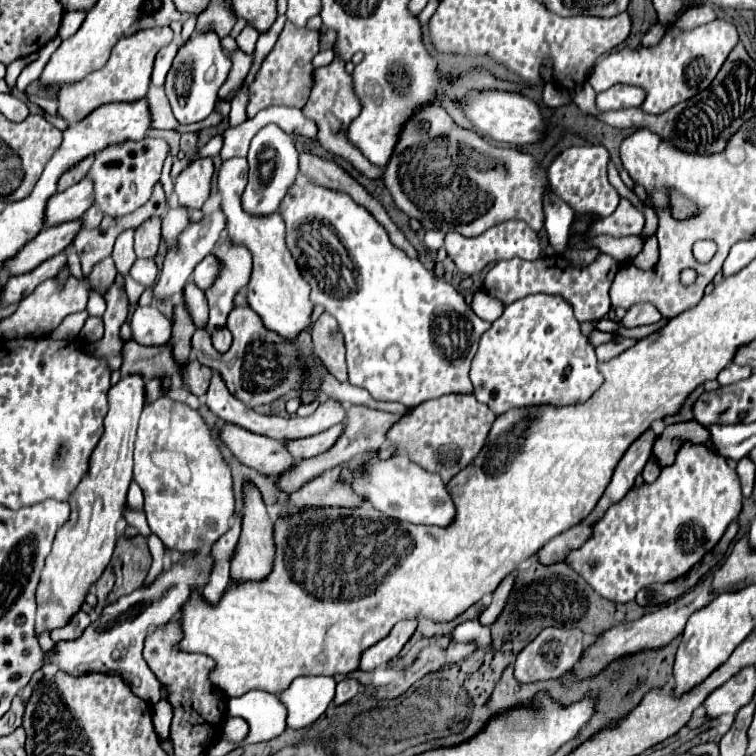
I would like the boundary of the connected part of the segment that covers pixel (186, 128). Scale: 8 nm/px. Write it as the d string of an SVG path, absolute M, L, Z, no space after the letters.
M215 109L213 112L205 119L198 123L193 123L190 125L179 125L176 130L182 134L186 132L197 132L205 128L218 125L222 121L223 117Z

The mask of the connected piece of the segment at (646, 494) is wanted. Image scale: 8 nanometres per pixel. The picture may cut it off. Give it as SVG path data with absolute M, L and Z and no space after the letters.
M686 443L676 455L676 463L664 467L656 483L632 487L620 503L612 505L594 525L592 537L580 549L570 551L566 561L602 597L616 603L634 601L636 593L646 585L668 583L686 575L708 551L712 551L726 527L740 515L742 499L738 475L728 467L726 459L708 451L704 445Z

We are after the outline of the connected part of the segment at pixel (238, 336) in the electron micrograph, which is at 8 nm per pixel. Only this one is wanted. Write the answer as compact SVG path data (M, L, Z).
M236 307L228 317L228 325L230 325L230 333L234 335L234 343L232 343L230 351L224 355L196 353L196 357L202 365L220 373L222 381L226 381L226 387L230 389L230 393L236 399L240 399L248 407L256 407L256 405L270 403L270 401L284 397L298 389L298 385L302 381L298 357L300 357L300 353L310 353L310 349L312 349L310 333L302 333L302 337L298 337L296 343L286 341L280 335L268 331L262 325L260 317L248 307Z

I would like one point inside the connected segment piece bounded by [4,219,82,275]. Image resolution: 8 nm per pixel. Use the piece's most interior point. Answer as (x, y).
(50, 241)

